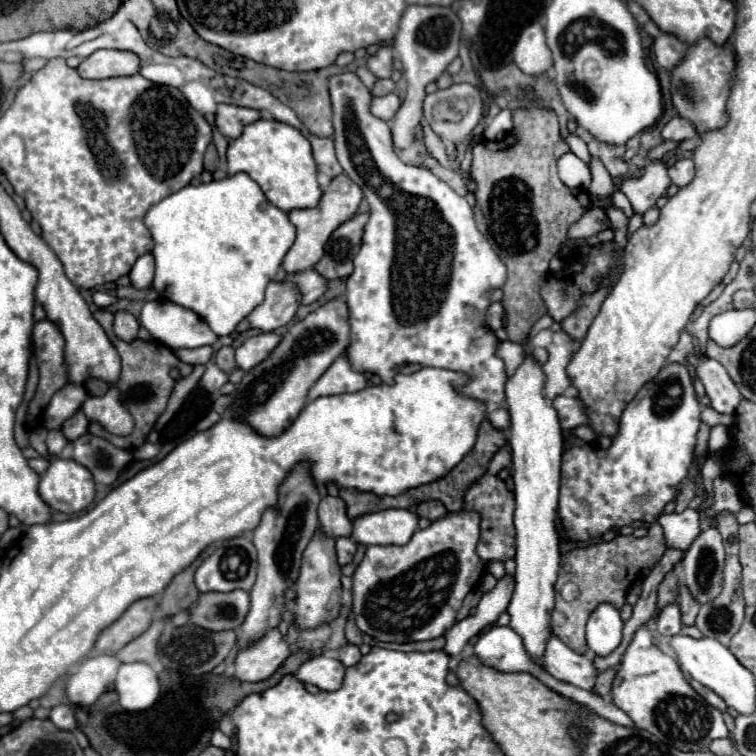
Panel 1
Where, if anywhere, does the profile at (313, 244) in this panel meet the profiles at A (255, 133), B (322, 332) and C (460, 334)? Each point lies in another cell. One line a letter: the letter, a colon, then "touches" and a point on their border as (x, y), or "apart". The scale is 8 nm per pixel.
A: touches (310, 207)
B: apart
C: touches (352, 179)

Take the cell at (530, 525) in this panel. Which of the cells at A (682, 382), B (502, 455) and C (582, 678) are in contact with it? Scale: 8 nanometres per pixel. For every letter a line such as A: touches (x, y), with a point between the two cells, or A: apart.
A: touches (560, 478)
B: touches (511, 453)
C: touches (544, 651)

